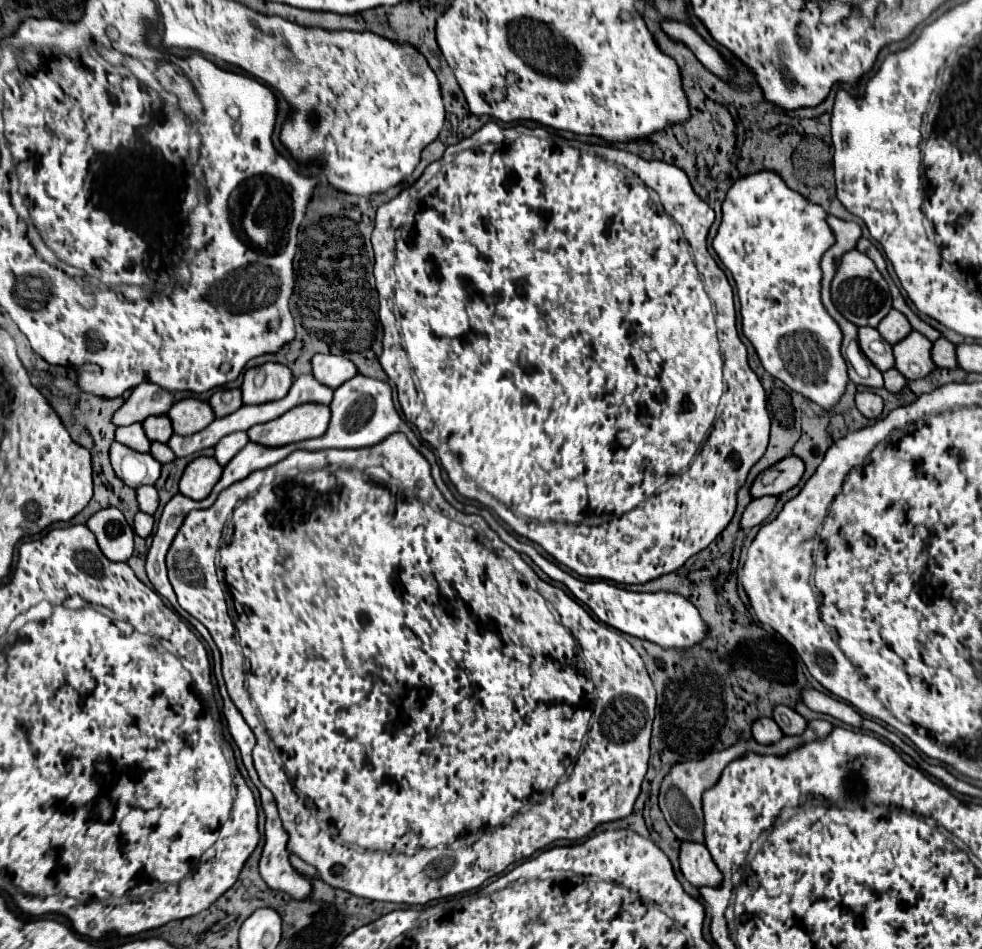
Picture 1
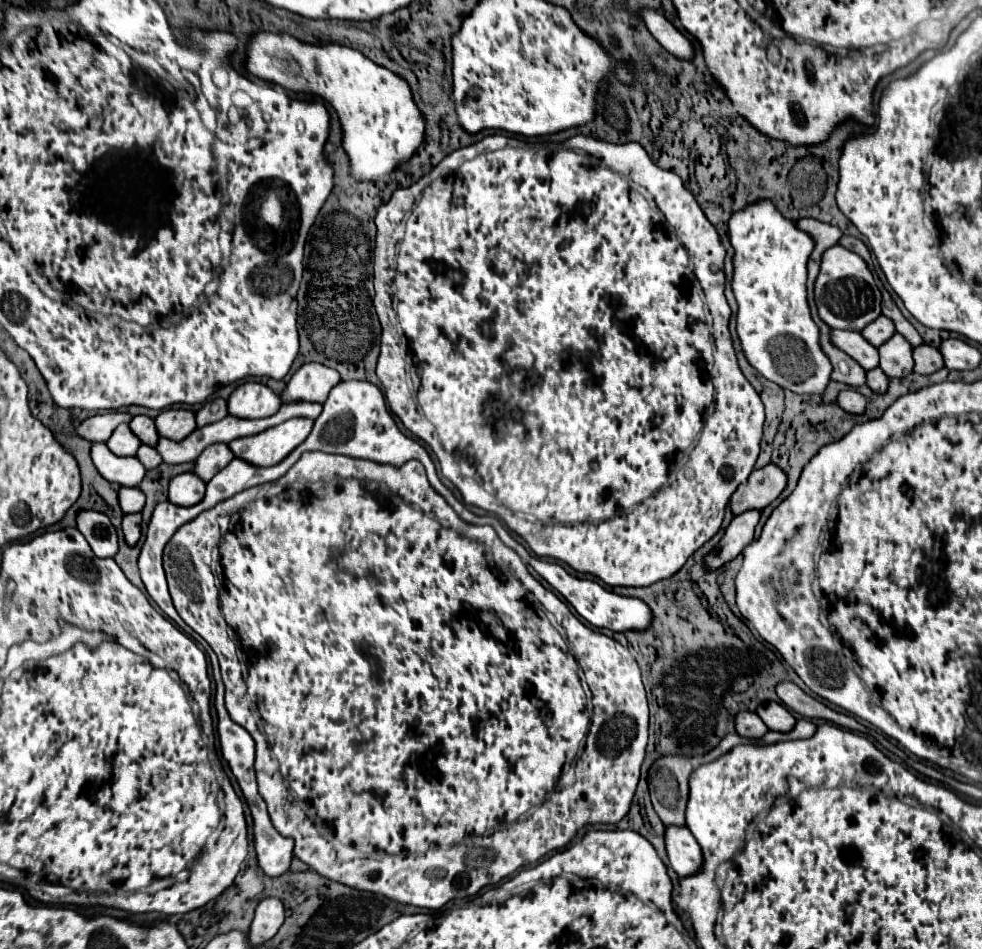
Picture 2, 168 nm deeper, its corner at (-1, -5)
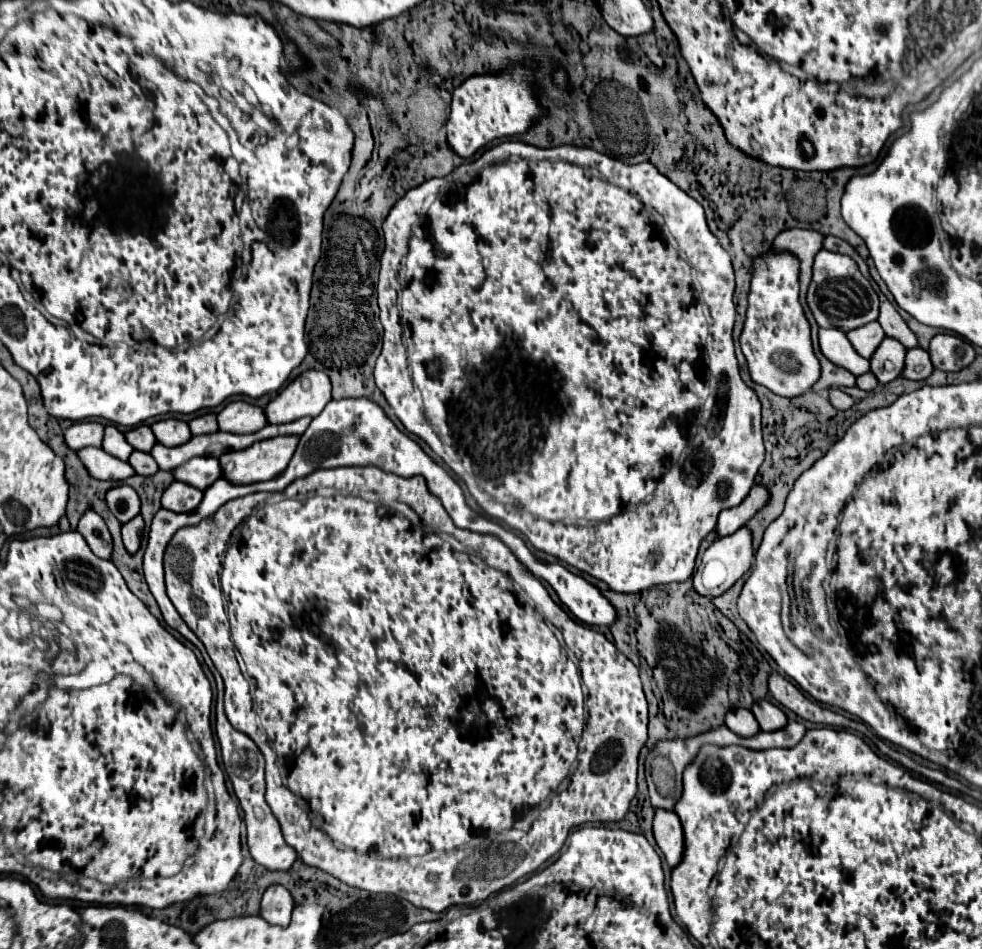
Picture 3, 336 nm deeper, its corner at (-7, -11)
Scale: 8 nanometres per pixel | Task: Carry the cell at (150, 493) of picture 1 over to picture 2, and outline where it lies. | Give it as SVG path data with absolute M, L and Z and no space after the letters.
M119 487L117 499L123 513L139 513L145 505L145 495L137 487Z

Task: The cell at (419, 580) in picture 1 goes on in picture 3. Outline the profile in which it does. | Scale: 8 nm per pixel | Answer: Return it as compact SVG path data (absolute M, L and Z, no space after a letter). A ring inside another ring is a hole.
M371 465L317 469L311 475L293 481L285 491L253 493L229 501L213 515L213 519L179 529L165 551L165 583L171 603L189 629L193 629L193 633L203 641L209 657L223 675L225 713L231 725L249 735L265 757L265 799L281 825L285 841L297 851L305 865L319 867L351 887L369 893L391 893L407 899L415 907L441 913L451 905L471 905L487 899L491 893L501 891L517 879L537 871L549 857L561 851L569 831L575 825L613 823L625 819L629 803L637 793L639 753L647 743L649 723L647 699L641 687L639 671L631 659L607 641L605 635L571 619L549 597L547 589L533 575L529 575L523 563L517 561L499 537L455 527L441 501L431 495L425 479L421 477L403 479ZM285 491L315 491L317 495L291 495L291 499L283 499L279 503L261 503L275 495L289 497ZM361 495L379 495L379 501L369 501ZM393 501L399 501L415 511L419 523L385 505ZM439 533L451 533L461 543L463 551L455 551L445 539L439 537ZM575 759L579 759L579 765L569 777L569 787L563 793L557 793Z

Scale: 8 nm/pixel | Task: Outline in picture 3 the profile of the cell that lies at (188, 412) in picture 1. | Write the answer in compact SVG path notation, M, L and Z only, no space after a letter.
M165 419L165 421L157 421L151 425L155 437L159 443L167 445L167 447L177 447L187 443L193 435L189 431L189 425L185 421L179 419Z

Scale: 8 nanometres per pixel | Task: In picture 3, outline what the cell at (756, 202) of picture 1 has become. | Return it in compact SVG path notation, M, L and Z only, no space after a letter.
M771 247L765 255L759 255L753 259L749 307L747 307L745 327L739 337L739 343L741 343L741 351L747 359L751 379L759 385L765 385L767 389L771 389L777 395L799 397L799 395L811 391L811 387L821 377L821 365L813 353L813 343L811 343L811 325L799 303L799 259L793 253L775 251Z

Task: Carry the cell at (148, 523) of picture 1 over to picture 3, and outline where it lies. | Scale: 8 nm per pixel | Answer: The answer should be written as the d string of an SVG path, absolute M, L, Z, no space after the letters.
M137 515L135 519L131 519L123 525L123 543L131 555L137 553L137 549L141 545L141 531L143 531L143 517L141 515Z

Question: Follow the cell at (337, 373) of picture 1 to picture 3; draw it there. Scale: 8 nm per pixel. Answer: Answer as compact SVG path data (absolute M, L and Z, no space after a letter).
M303 371L267 407L269 423L291 423L305 415L317 417L331 401L331 379L323 371Z

